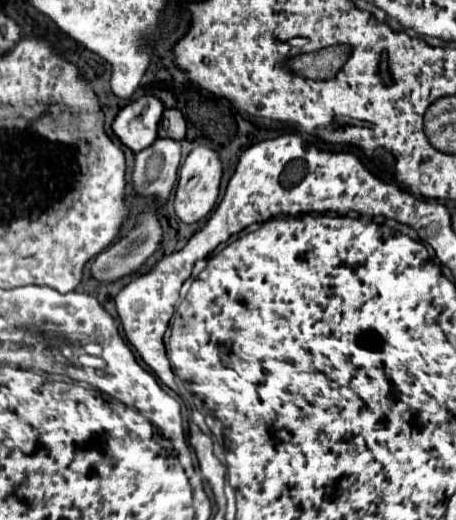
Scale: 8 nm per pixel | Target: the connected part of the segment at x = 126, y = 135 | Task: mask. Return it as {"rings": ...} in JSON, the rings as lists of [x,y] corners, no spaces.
{"rings":[[[139,97],[125,105],[113,121],[113,133],[133,153],[139,153],[155,143],[163,103],[157,97]]]}

